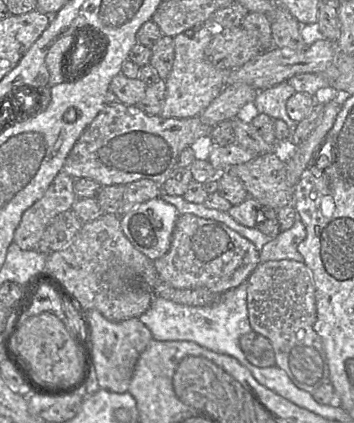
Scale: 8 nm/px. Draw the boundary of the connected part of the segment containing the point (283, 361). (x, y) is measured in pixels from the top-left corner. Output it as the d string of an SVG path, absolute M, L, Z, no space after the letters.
M294 260L260 263L247 283L247 309L252 331L266 337L275 353L276 366L284 370L300 389L312 394L318 387L330 382L329 367L321 338L314 329L317 318L315 285L312 271L303 262Z

